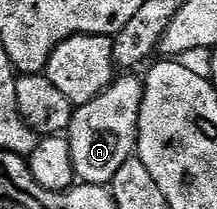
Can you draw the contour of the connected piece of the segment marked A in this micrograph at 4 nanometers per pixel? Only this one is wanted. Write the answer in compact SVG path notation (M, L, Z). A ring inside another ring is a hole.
M138 76L119 77L96 100L75 109L68 131L72 164L75 175L87 186L109 187L121 166L135 157L144 82L134 77Z

